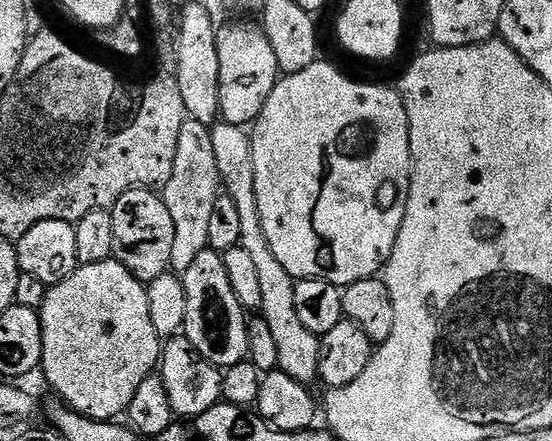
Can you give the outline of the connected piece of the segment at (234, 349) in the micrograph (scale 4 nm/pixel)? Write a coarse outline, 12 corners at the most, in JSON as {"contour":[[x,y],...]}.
{"contour":[[223,256],[183,274],[184,336],[224,371],[246,360],[247,313]]}

